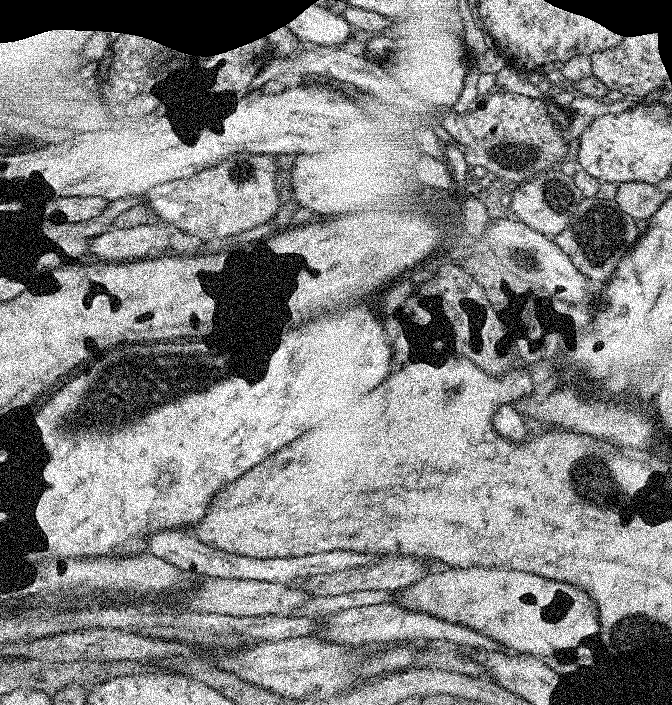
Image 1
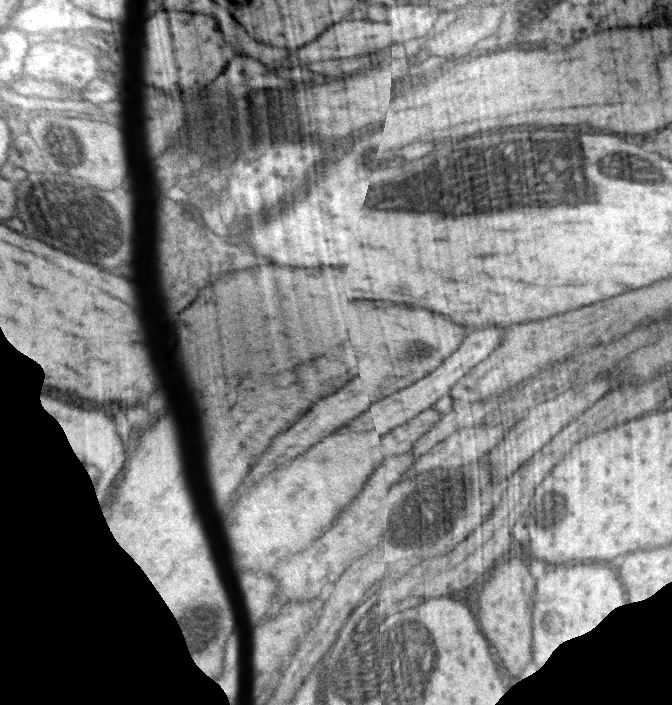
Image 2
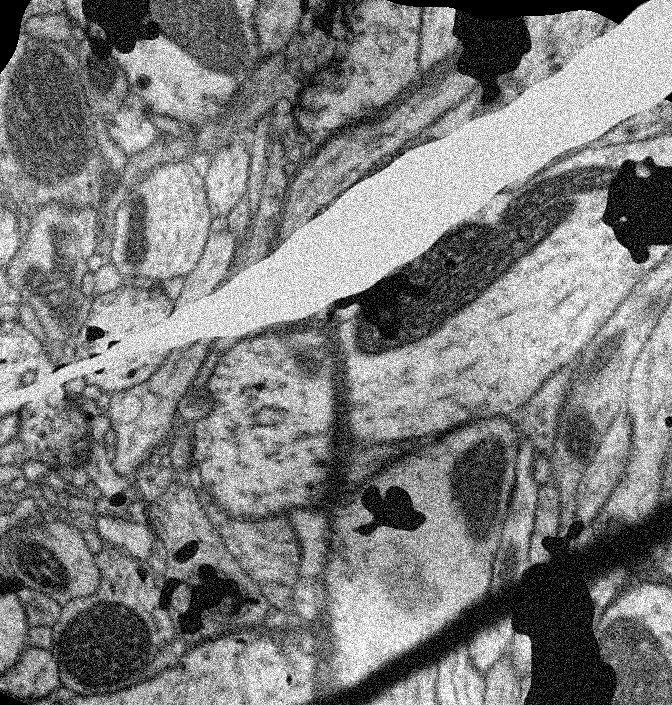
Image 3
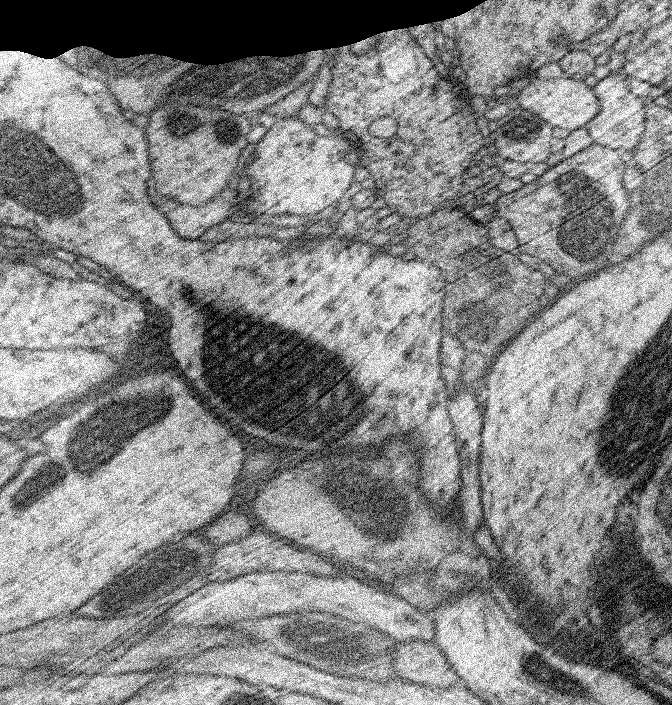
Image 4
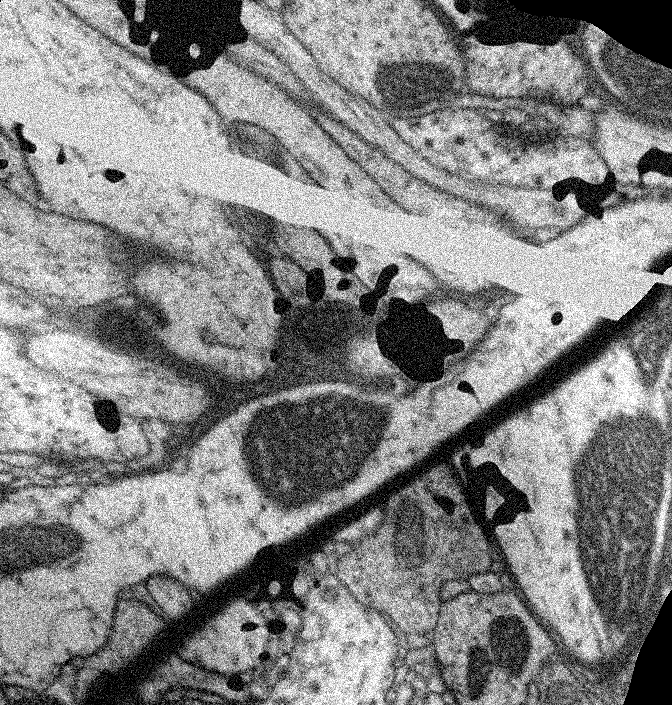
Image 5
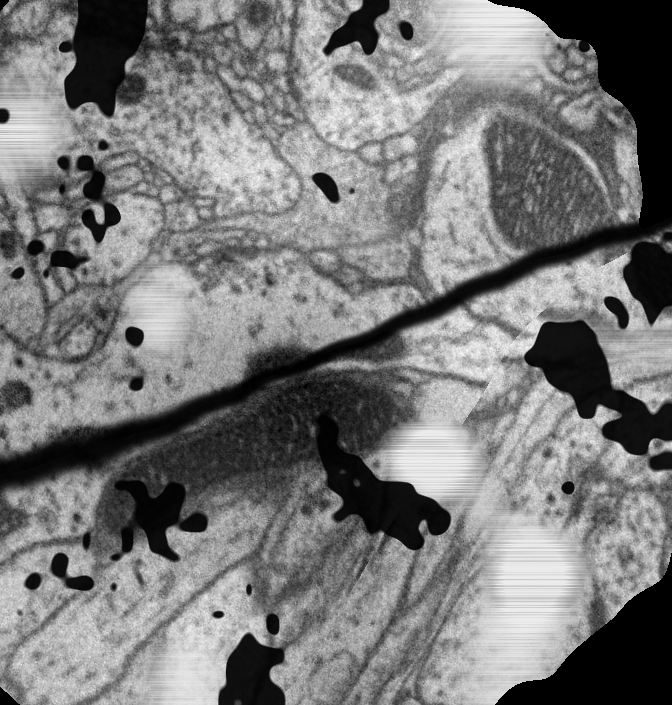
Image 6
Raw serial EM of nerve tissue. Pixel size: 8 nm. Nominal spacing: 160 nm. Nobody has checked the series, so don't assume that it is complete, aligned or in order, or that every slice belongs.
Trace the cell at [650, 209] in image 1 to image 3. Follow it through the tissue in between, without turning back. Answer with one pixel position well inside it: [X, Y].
[38, 673]

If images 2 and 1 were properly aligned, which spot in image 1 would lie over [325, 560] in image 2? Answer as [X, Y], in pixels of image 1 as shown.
[466, 668]

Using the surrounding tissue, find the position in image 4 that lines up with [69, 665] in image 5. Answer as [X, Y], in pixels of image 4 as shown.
[119, 107]

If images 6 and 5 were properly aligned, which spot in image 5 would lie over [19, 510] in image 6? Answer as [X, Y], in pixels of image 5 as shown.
[28, 362]

